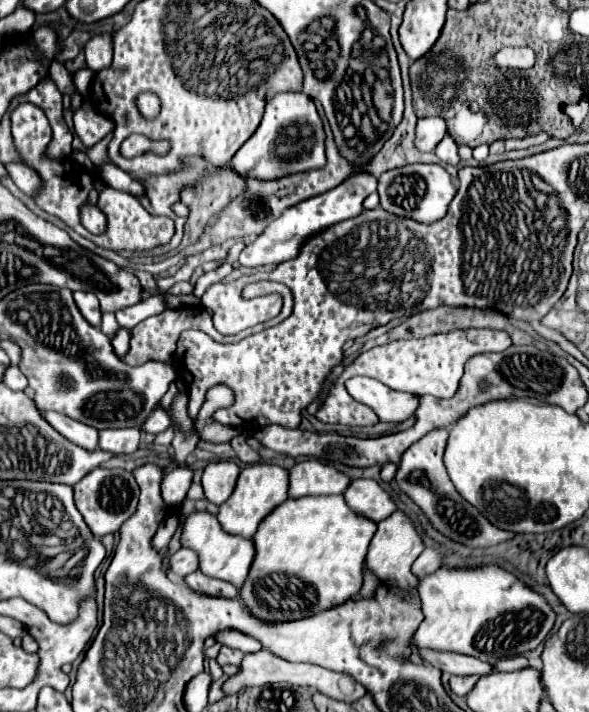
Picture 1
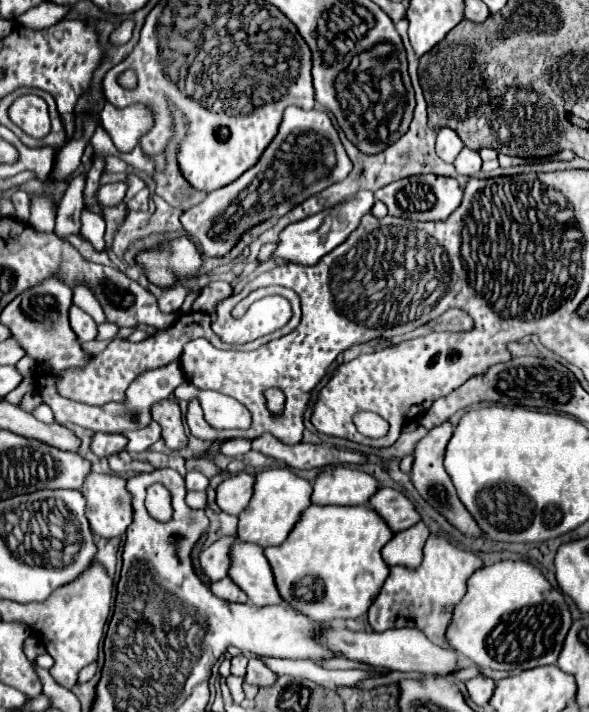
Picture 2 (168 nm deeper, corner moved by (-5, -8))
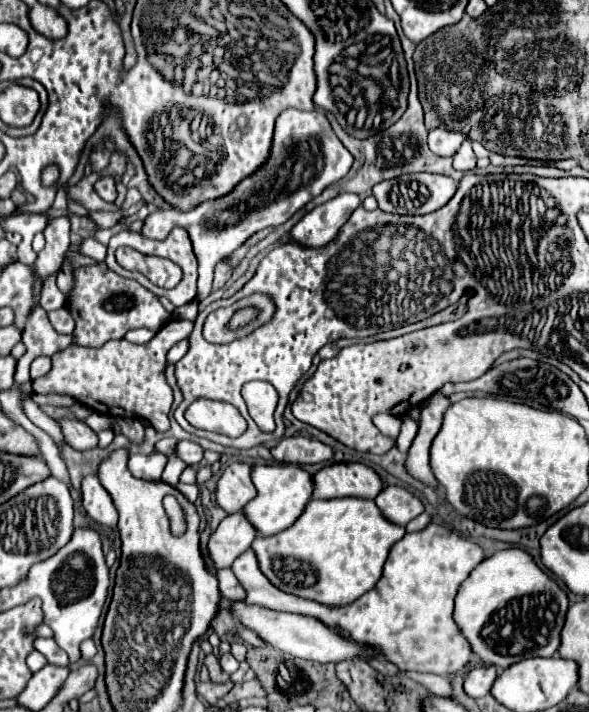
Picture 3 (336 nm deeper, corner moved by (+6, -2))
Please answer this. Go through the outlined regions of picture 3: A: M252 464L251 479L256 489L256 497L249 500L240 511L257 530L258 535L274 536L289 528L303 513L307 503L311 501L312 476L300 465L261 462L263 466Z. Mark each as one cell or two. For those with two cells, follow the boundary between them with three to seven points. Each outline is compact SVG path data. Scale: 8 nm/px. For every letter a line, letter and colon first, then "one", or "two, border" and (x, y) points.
A: one

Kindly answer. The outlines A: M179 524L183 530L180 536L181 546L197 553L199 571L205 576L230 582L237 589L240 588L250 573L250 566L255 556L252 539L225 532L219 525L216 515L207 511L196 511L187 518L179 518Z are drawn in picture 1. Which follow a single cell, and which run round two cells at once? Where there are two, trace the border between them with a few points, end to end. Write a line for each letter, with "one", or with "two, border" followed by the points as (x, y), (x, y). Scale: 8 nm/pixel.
A: one

